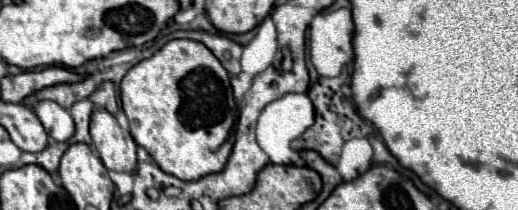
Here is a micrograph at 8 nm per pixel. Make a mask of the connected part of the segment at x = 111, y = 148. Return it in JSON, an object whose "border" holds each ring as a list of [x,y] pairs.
{"border":[[[94,109],[90,135],[94,149],[100,155],[106,169],[130,175],[138,171],[138,159],[136,159],[138,147],[130,131],[124,131],[114,115],[110,115],[104,109]]]}

